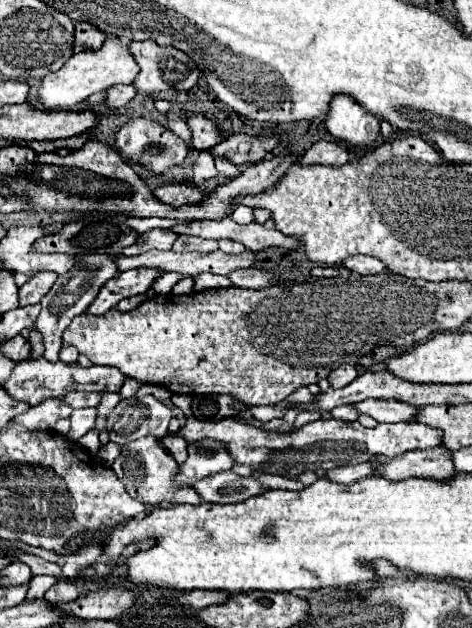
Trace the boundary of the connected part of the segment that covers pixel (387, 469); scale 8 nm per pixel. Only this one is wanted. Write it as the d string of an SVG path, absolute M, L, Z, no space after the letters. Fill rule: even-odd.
M434 447L424 451L410 451L402 457L374 457L378 473L388 481L402 481L408 477L432 477L438 481L450 481L456 475L450 451L446 447Z

